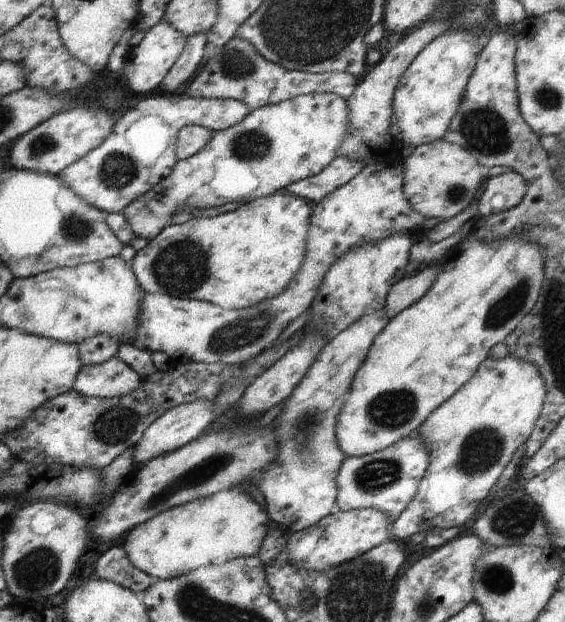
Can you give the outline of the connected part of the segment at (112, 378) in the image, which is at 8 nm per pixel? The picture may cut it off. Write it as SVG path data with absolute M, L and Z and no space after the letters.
M115 356L101 364L82 364L72 389L88 397L108 399L133 392L140 382L140 376Z

